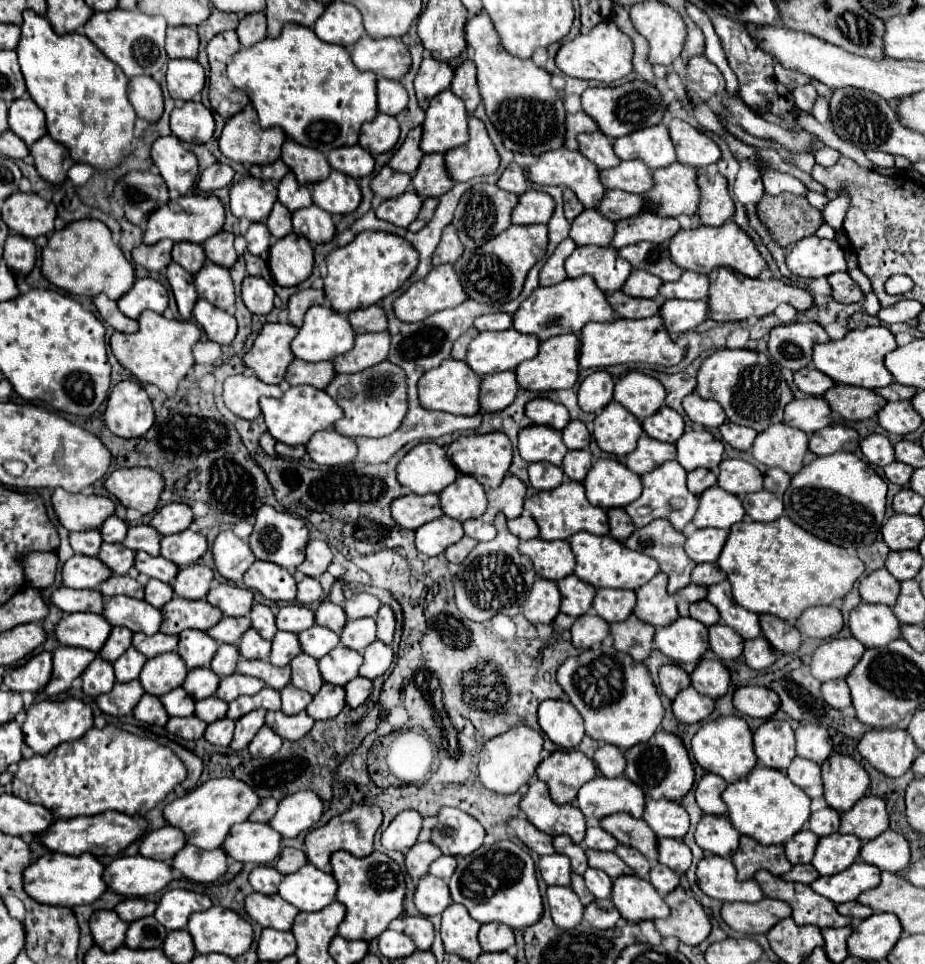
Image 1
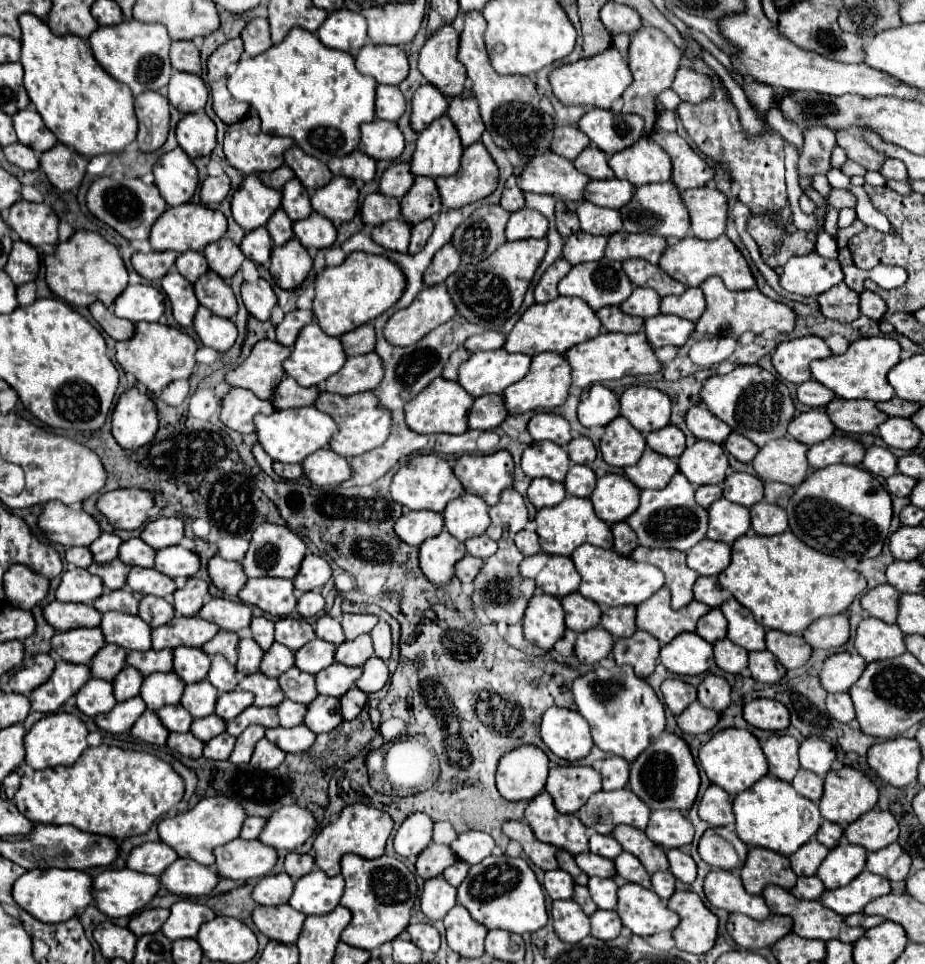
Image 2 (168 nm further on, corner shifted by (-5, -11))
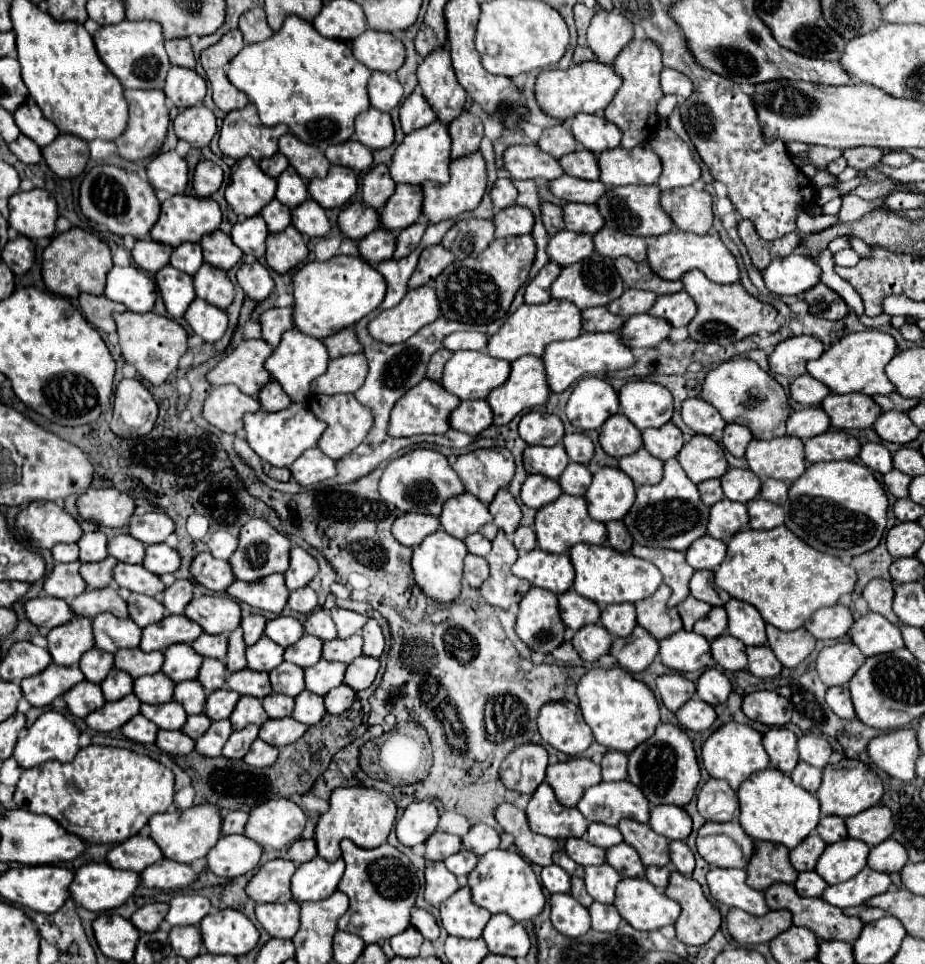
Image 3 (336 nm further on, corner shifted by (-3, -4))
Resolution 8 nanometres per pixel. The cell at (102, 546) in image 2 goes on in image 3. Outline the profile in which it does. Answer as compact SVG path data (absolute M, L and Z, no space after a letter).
M93 531L93 533L85 533L79 541L77 541L81 555L79 561L103 561L109 553L107 553L107 535L103 531Z

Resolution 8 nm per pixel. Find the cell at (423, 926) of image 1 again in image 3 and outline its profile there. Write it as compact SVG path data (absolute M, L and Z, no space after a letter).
M415 909L411 913L411 925L427 939L427 941L435 941L439 937L439 925L435 921L435 917L423 909Z

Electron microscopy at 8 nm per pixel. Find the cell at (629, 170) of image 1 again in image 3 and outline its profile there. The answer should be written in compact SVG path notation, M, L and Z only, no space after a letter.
M561 175L557 181L549 183L551 193L575 203L597 203L601 193L607 193L607 187L601 181L581 181L577 177Z

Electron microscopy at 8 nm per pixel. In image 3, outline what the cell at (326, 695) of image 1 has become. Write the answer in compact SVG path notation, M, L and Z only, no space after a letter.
M305 691L295 697L295 709L293 709L291 717L305 725L317 725L325 713L327 713L327 709L325 709L323 697Z

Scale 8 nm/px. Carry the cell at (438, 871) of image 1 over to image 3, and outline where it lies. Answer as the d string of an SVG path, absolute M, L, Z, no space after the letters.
M461 849L459 853L447 857L443 863L445 863L445 867L447 867L453 875L465 877L465 875L469 875L469 873L473 871L473 867L477 865L477 855L473 855L471 851Z

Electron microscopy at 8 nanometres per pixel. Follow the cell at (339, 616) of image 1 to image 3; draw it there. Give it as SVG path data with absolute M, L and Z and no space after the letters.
M327 609L313 611L307 617L307 621L303 623L303 627L305 627L305 633L315 635L315 637L319 637L323 641L331 641L331 639L337 637L337 627L335 627L335 623L333 623L333 619L331 619Z

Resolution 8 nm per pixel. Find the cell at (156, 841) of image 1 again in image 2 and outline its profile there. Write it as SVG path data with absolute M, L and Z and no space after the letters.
M161 840L157 842L145 842L141 846L135 846L129 856L127 856L127 868L143 874L153 874L159 876L173 860L175 860L175 850Z

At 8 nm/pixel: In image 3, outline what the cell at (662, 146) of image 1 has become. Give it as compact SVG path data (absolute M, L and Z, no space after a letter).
M647 145L633 149L617 147L599 153L601 181L611 187L619 185L649 185L661 177L661 159Z

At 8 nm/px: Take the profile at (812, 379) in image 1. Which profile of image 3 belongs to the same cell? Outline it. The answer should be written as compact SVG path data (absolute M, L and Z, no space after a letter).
M801 375L801 377L797 377L797 379L791 383L789 393L791 393L791 397L793 397L795 401L799 401L801 405L811 407L811 405L819 405L819 403L827 397L829 387L823 385L821 381L817 381L815 377L811 377L811 375Z

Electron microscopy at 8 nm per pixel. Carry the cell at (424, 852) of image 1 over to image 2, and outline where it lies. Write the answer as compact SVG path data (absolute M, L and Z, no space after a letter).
M431 842L423 854L419 854L419 860L417 860L417 874L423 878L423 880L429 880L433 876L441 876L443 870L447 866L451 866L453 862L457 860L457 856L453 854L453 850L445 844L435 844Z

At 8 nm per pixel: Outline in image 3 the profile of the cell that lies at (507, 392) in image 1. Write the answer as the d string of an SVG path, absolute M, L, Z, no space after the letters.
M485 399L463 401L449 417L449 423L457 431L465 431L469 435L479 435L493 423L493 411Z

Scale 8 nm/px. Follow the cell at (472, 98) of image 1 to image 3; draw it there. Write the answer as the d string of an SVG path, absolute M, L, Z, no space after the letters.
M461 111L461 115L449 123L449 135L453 141L451 157L455 159L469 155L479 149L479 141L483 137L483 121L469 111Z

